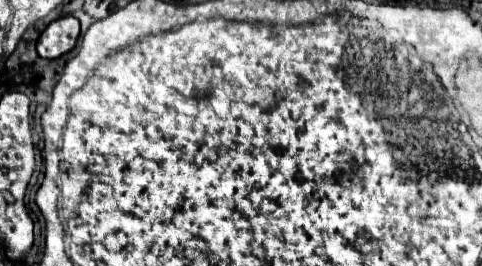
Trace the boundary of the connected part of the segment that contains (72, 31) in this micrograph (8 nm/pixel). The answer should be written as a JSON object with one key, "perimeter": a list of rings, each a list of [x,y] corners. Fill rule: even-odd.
{"perimeter":[[[62,17],[52,21],[38,39],[38,55],[44,59],[56,59],[68,53],[80,35],[80,23],[76,17]]]}

